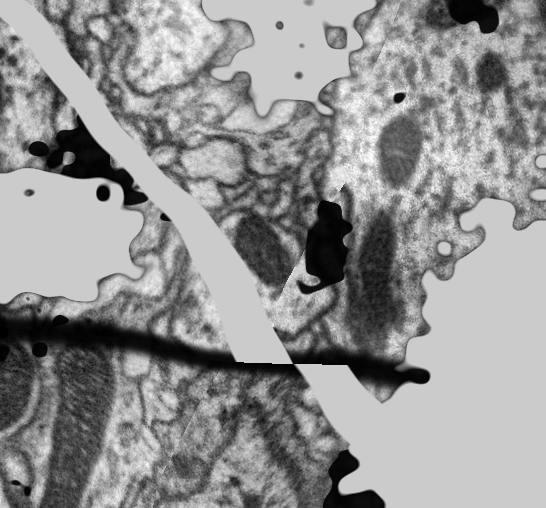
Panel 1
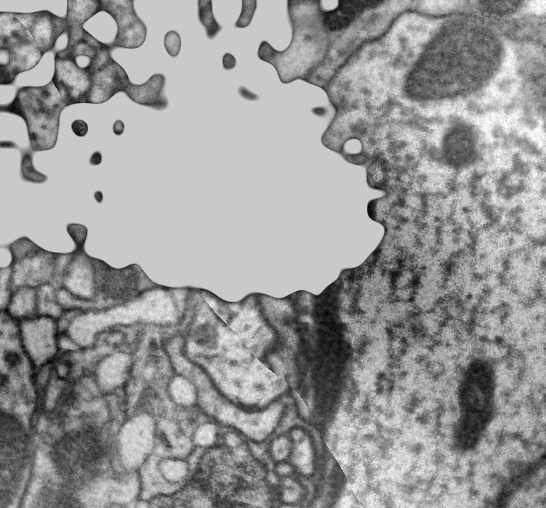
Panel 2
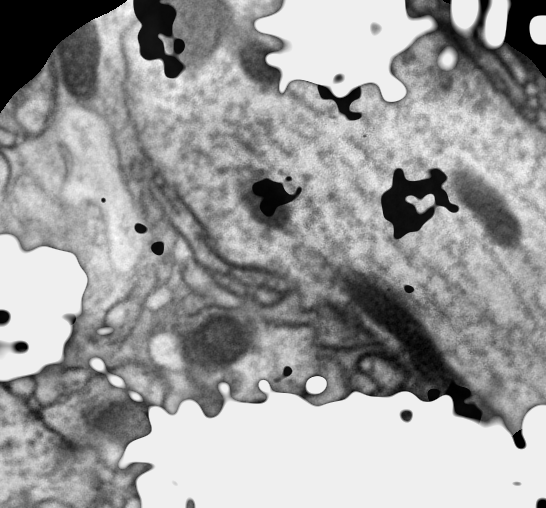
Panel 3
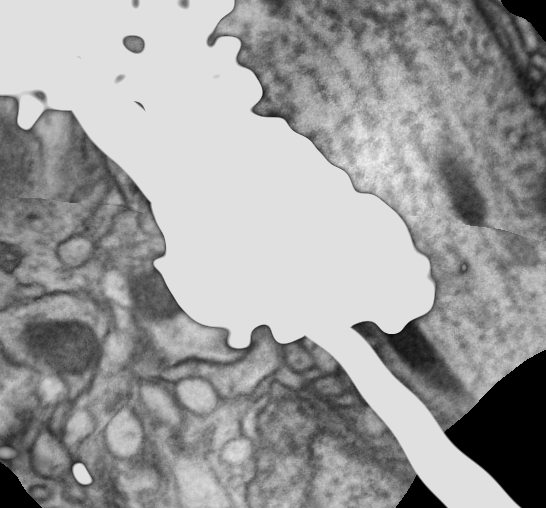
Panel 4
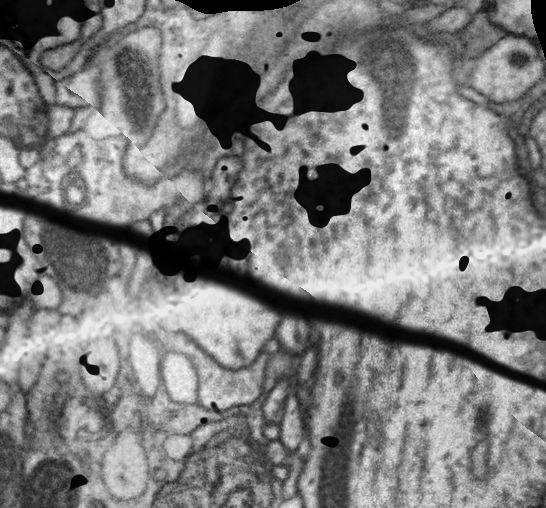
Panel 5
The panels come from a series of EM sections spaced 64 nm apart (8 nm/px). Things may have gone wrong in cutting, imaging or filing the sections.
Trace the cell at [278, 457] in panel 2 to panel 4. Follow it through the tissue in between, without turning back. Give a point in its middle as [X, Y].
[298, 357]

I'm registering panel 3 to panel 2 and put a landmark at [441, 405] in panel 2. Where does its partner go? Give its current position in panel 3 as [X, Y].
[466, 226]

